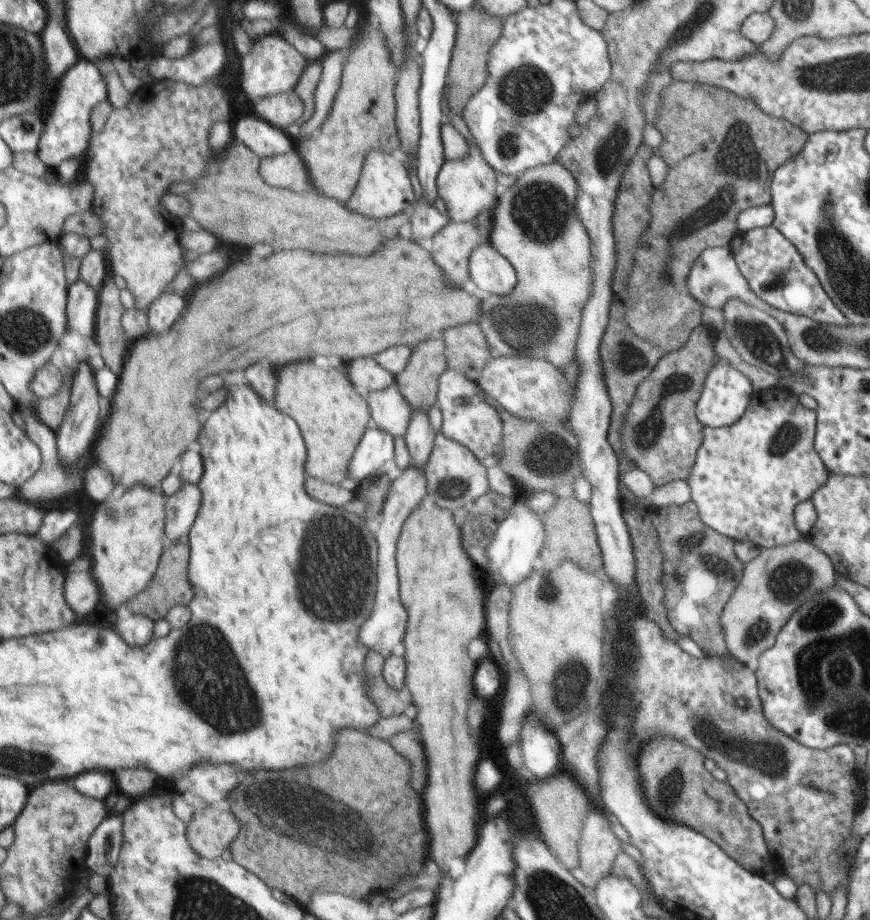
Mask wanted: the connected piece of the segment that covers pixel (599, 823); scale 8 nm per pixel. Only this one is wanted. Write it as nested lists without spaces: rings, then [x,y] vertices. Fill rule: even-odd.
[[[600,806],[596,807],[585,818],[578,841],[581,870],[576,870],[576,867],[571,872],[575,871],[574,875],[582,880],[582,884],[595,887],[600,879],[611,874],[616,857],[624,850],[623,846]]]

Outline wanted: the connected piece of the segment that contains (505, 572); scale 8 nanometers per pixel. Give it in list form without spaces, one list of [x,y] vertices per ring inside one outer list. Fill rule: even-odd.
[[[515,499],[508,516],[499,523],[490,545],[486,548],[490,572],[496,584],[512,587],[515,583],[521,583],[534,570],[532,560],[536,556],[543,556],[545,546],[544,526],[540,518],[526,506],[524,499]]]

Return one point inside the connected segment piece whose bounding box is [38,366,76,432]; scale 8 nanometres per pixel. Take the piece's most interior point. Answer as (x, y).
(53, 411)

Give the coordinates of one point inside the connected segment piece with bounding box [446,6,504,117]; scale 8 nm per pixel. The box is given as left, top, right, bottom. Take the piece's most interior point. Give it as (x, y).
(477, 31)

